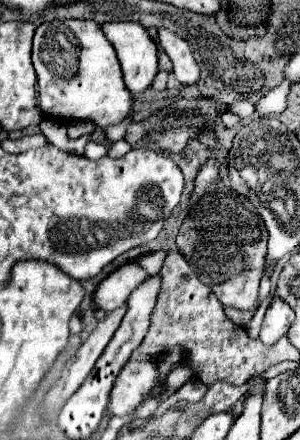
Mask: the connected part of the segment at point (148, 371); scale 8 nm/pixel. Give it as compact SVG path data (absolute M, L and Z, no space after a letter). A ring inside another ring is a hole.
M130 358L114 380L108 410L118 416L134 414L134 408L138 408L138 404L152 392L156 384L158 384L156 364L150 360L140 362Z

